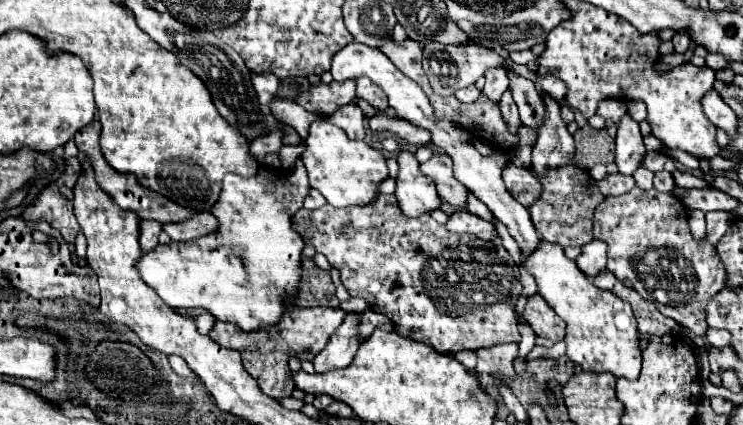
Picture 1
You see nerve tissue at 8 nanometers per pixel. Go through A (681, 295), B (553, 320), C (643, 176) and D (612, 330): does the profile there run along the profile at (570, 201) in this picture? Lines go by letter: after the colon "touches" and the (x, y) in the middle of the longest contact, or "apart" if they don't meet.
A: touches (593, 216)
B: apart
C: apart
D: touches (552, 242)

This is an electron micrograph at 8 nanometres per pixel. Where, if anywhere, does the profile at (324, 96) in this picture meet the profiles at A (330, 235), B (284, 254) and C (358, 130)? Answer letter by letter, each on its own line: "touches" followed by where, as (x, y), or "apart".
A: apart
B: apart
C: touches (342, 106)

